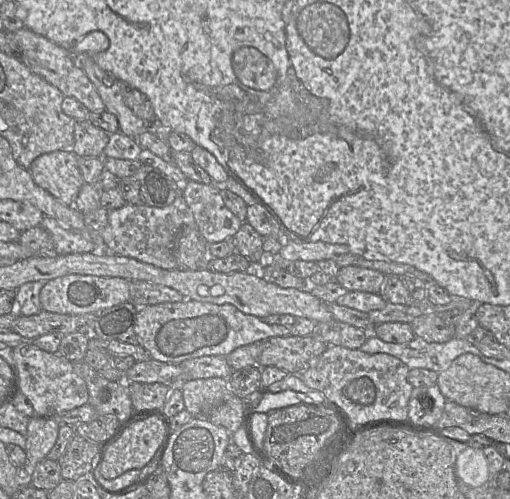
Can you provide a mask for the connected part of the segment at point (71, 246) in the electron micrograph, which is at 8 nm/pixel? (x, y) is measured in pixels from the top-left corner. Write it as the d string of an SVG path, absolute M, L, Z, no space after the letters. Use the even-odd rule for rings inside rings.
M44 217L41 226L50 234L52 251L57 255L94 252L95 245L80 233L61 226L51 217Z

